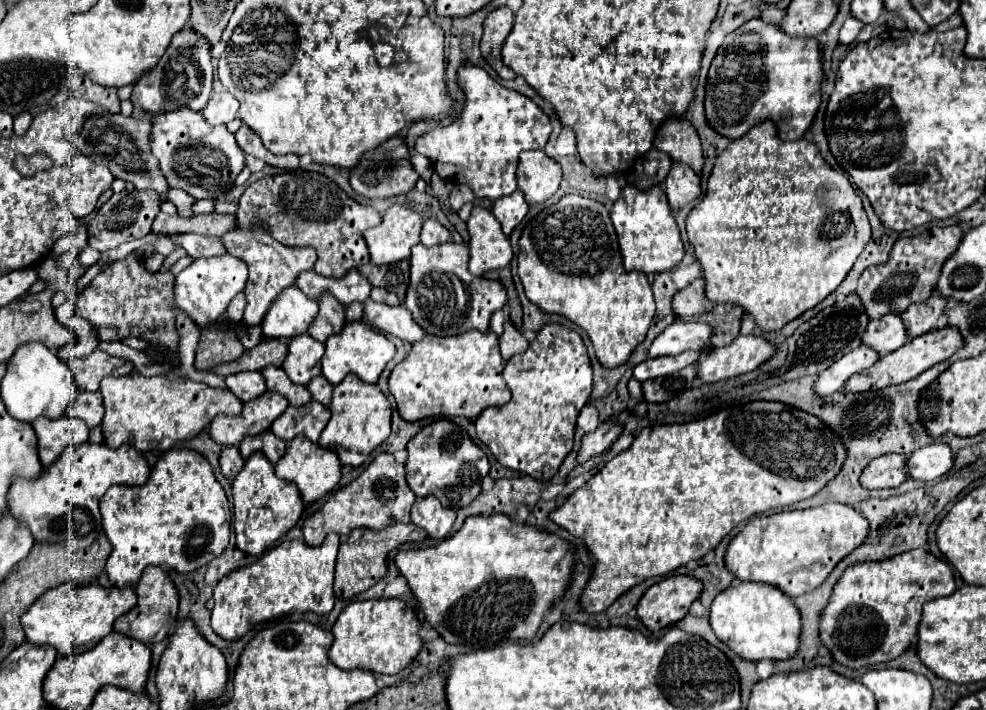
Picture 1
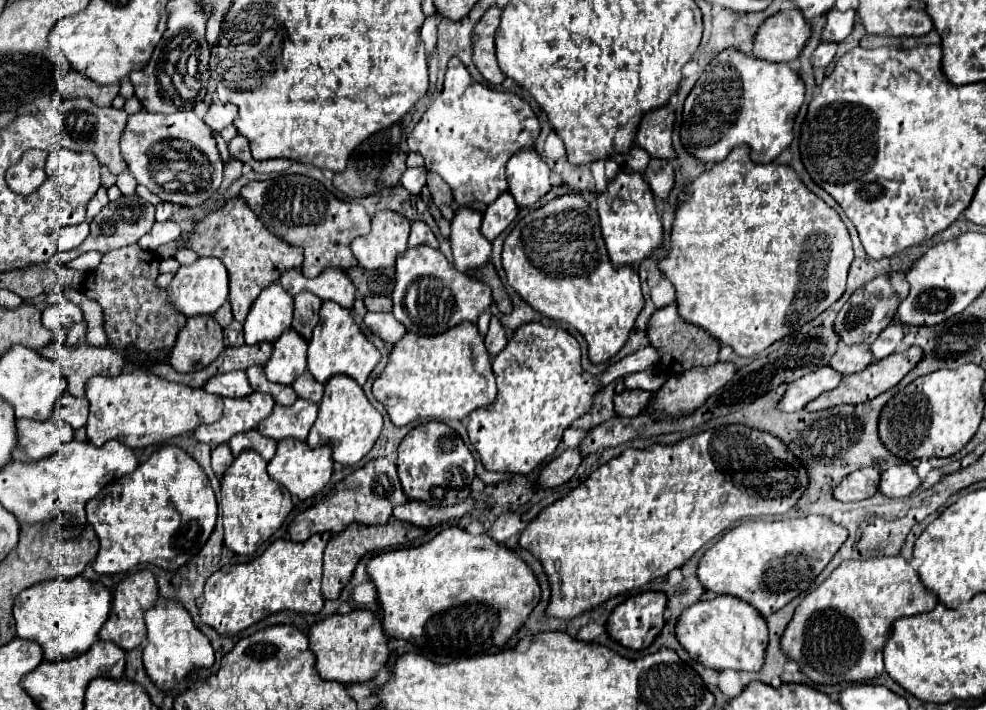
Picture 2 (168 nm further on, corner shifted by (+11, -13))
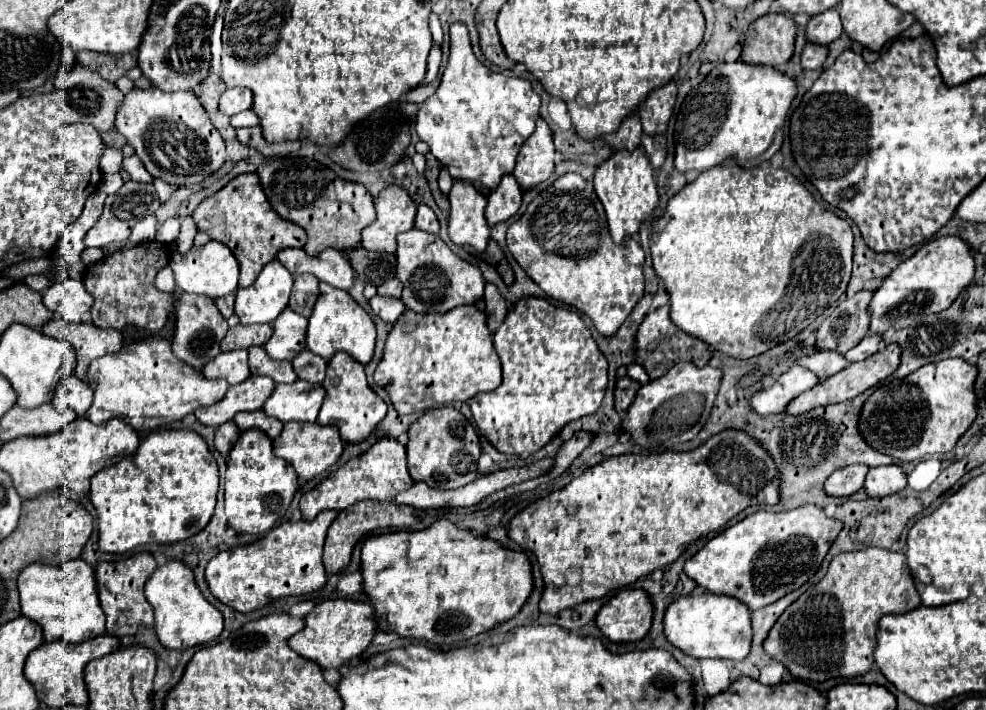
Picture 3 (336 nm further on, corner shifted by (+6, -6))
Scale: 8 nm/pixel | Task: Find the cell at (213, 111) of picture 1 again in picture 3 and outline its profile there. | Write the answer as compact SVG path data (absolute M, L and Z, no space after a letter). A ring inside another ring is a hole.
M227 88L219 100L219 110L227 116L249 110L253 106L253 92L249 88Z

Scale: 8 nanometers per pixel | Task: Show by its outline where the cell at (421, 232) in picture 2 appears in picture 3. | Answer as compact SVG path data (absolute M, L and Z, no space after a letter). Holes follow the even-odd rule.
M419 204L417 218L415 218L415 228L421 228L421 230L431 232L431 234L439 232L439 220L437 220L435 212L427 204Z

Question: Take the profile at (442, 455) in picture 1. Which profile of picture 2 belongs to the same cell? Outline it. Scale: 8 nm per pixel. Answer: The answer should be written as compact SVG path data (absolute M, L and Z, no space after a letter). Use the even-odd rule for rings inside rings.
M428 421L414 427L398 447L398 477L404 495L410 501L424 501L428 505L454 505L458 495L470 495L474 475L474 457L460 439L460 435L440 421Z

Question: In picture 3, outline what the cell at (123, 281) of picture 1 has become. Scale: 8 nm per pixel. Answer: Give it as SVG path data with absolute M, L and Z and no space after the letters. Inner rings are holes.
M153 240L137 244L129 250L121 250L113 256L105 256L87 266L83 282L89 294L95 298L95 304L91 306L93 324L117 330L121 330L125 324L135 324L139 328L147 328L149 332L161 330L167 322L167 316L173 312L173 296L155 288L155 274L169 264L169 258L169 248Z

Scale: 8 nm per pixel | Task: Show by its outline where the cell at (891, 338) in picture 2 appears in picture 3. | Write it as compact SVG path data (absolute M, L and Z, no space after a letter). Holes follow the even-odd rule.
M867 334L855 348L851 348L851 350L845 352L845 360L853 364L853 362L861 362L861 360L869 358L871 354L877 352L877 344L879 344L879 340L881 340L879 334Z

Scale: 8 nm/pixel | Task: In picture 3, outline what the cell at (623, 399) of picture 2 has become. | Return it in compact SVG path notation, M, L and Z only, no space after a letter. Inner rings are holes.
M629 376L617 380L617 386L615 386L615 410L617 410L619 414L623 414L623 412L629 408L629 404L633 402L633 398L635 398L639 386L641 386L641 384L635 382L635 380L631 380Z

